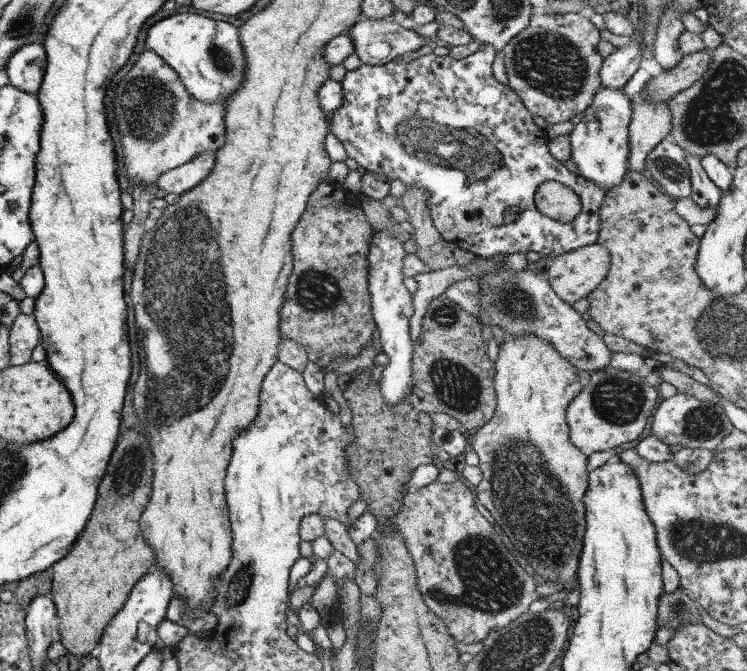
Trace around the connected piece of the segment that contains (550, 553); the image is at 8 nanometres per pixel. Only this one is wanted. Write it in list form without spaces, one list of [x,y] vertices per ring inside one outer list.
[[[524,334],[523,336],[506,335],[503,343],[499,345],[498,358],[494,362],[494,366],[494,388],[497,394],[496,412],[494,412],[494,416],[484,426],[481,426],[473,432],[471,444],[469,445],[479,457],[478,468],[480,468],[483,475],[481,482],[476,486],[476,497],[480,504],[490,512],[492,518],[494,518],[498,526],[504,531],[504,534],[508,536],[515,550],[520,552],[524,560],[532,566],[536,574],[536,579],[542,583],[552,582],[552,584],[556,584],[556,582],[560,582],[562,584],[562,590],[574,591],[578,588],[578,576],[576,576],[576,572],[578,570],[585,535],[586,522],[583,498],[585,492],[588,490],[589,472],[587,468],[587,456],[570,442],[570,436],[568,436],[569,426],[566,422],[566,408],[580,394],[584,380],[578,376],[577,372],[579,370],[576,366],[570,364],[564,356],[560,356],[560,352],[548,340],[540,340],[540,338],[536,338],[532,334]]]

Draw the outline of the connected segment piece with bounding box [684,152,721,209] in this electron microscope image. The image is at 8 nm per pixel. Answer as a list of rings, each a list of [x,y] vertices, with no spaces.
[[[684,152],[688,170],[691,176],[691,195],[689,196],[700,208],[715,208],[718,206],[721,190],[708,178],[702,168],[701,157],[692,152]]]

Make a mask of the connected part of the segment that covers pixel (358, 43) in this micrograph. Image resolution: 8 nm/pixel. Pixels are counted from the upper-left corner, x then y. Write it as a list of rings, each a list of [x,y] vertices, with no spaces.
[[[389,18],[361,19],[347,34],[354,42],[354,53],[362,63],[370,66],[384,66],[397,57],[411,55],[425,45],[436,47],[429,37],[404,28]]]

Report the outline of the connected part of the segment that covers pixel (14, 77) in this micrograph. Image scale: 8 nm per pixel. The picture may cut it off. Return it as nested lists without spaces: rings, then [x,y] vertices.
[[[42,42],[24,45],[8,60],[9,84],[28,94],[37,94],[46,70],[47,56]]]

